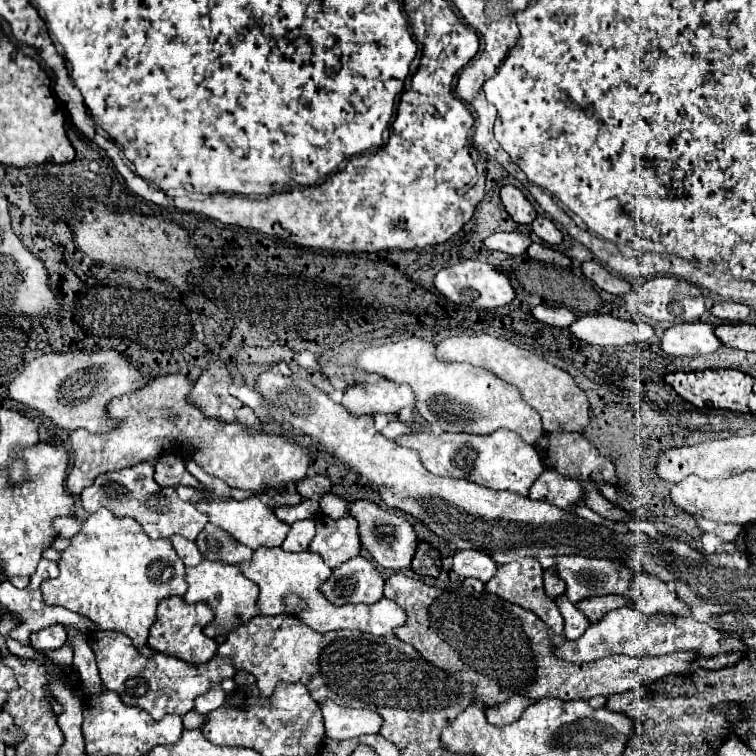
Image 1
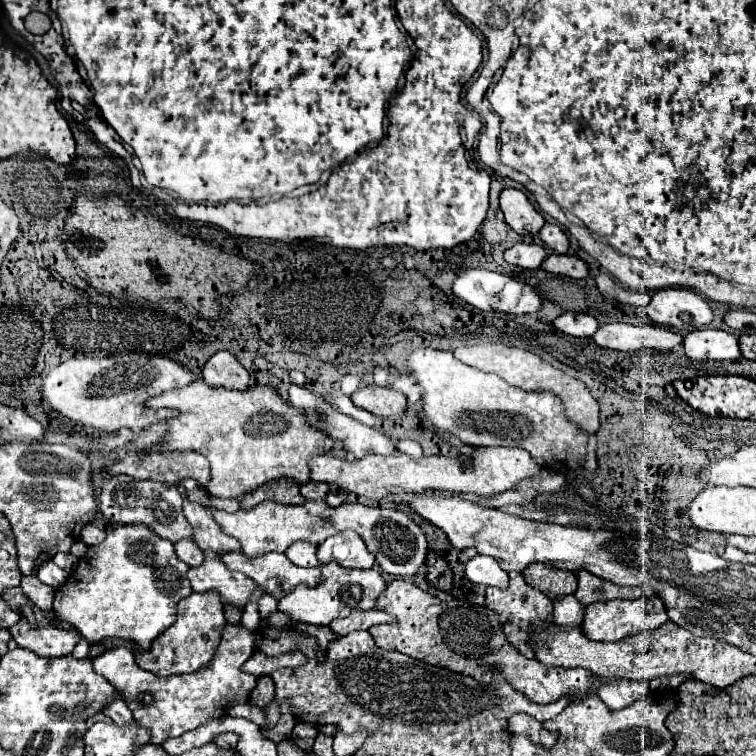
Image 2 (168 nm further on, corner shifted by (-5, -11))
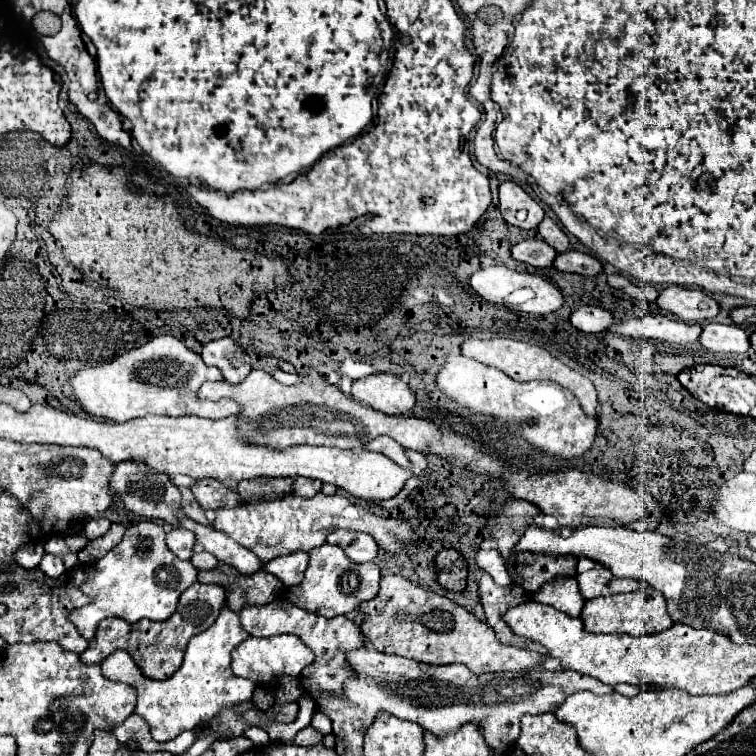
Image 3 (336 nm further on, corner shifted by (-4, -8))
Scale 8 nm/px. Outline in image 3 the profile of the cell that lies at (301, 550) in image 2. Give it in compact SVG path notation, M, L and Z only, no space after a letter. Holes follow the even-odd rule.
M296 552L288 556L280 556L264 566L266 572L274 574L276 578L282 580L284 586L296 586L304 578L304 570L308 566L308 554L306 552Z

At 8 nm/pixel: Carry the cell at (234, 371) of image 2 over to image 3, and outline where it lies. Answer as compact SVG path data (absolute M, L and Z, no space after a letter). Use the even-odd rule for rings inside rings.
M228 336L208 342L202 348L202 358L208 366L220 368L224 374L224 380L228 380L232 384L244 380L248 376L248 372L252 370L252 364L248 360L250 356L240 348L238 342L234 342Z

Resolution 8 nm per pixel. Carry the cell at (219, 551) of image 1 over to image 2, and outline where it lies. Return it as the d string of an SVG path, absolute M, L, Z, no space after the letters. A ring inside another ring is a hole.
M185 499L183 503L183 511L187 521L193 527L193 541L203 549L203 551L211 551L215 555L219 553L233 553L233 551L241 551L241 545L237 543L237 539L227 537L221 533L221 529L217 527L217 523L213 521L209 509L205 509L199 503L191 503Z

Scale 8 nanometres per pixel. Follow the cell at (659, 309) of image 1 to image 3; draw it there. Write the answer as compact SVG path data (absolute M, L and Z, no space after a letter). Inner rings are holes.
M668 286L656 300L662 312L668 312L684 322L708 322L720 312L718 302L698 288L676 288Z

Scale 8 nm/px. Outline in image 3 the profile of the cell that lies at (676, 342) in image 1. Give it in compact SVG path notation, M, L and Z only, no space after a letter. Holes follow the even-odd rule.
M706 324L700 344L708 350L724 354L744 354L752 346L748 332L736 324Z

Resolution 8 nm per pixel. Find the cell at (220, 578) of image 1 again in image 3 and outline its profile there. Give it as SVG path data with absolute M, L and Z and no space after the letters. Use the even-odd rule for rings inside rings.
M208 552L194 554L190 560L192 560L192 564L194 564L194 568L196 568L196 570L212 570L212 568L216 568L216 566L218 566L216 556L212 556L212 554L208 554Z

